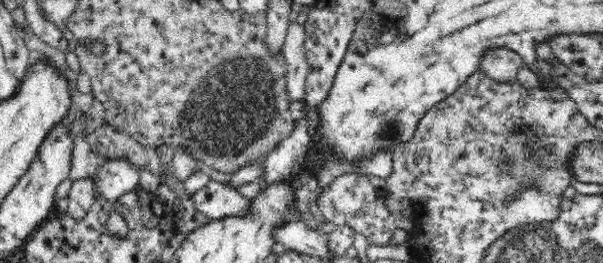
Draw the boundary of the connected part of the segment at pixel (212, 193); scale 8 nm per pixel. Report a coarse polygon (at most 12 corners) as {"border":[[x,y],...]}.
{"border":[[218,181],[188,194],[211,220],[246,217],[250,200]]}

